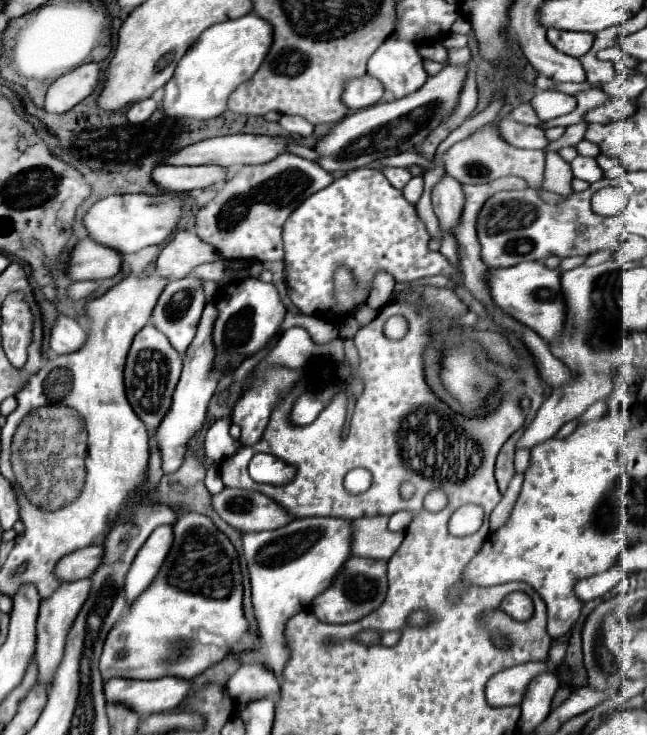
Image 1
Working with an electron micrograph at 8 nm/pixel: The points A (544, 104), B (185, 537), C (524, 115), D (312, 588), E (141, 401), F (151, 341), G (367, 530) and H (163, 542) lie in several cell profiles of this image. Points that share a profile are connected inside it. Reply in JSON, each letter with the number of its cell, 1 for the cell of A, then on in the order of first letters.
{"A":1,"B":2,"C":3,"D":4,"E":5,"F":5,"G":6,"H":7}

